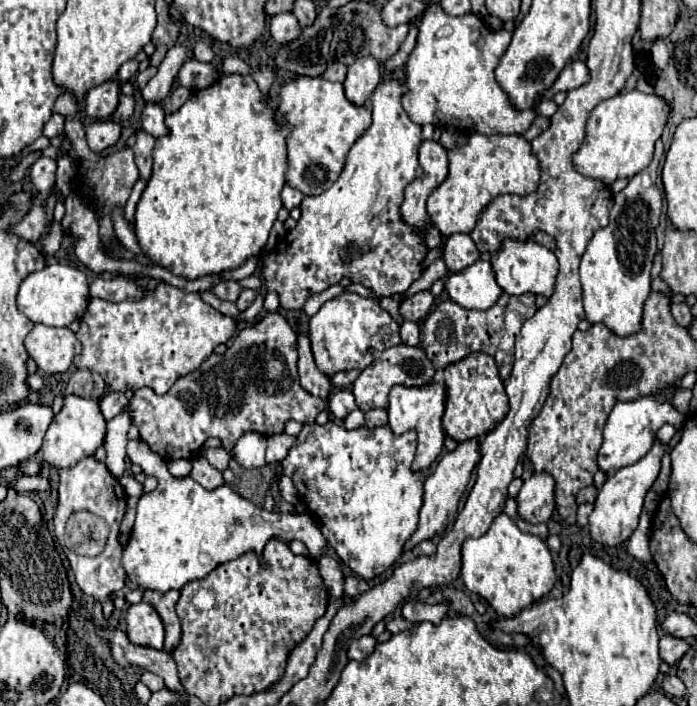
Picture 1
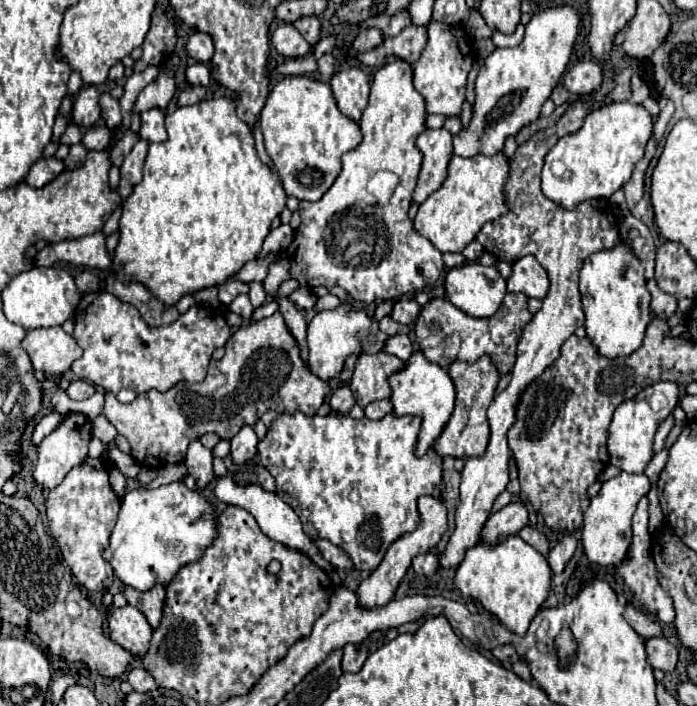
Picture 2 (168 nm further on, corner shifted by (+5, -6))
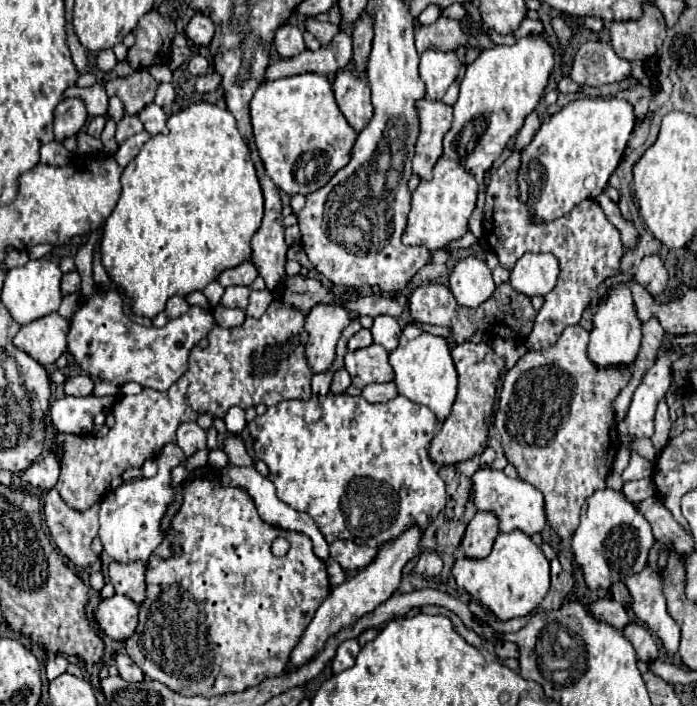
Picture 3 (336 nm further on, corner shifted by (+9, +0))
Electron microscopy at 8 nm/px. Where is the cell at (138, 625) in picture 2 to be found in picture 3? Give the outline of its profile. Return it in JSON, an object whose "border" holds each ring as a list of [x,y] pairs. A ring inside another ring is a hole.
{"border":[[[115,594],[107,600],[101,600],[101,604],[95,610],[95,618],[99,620],[103,632],[113,640],[127,640],[135,628],[137,628],[137,610],[139,606],[133,604],[127,596]]]}

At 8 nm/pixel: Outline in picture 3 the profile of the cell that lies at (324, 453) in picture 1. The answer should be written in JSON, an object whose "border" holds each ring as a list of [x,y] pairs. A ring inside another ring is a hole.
{"border":[[[313,394],[309,400],[269,406],[263,416],[249,422],[255,458],[269,466],[269,480],[275,484],[279,500],[307,512],[327,542],[351,540],[359,546],[383,546],[415,524],[427,528],[445,508],[445,482],[427,454],[435,430],[433,412],[401,394],[385,404],[369,404],[365,398],[349,394]]]}

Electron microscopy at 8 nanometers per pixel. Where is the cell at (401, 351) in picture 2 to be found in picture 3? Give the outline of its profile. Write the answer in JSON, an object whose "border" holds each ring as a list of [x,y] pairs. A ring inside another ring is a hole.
{"border":[[[375,316],[371,334],[373,334],[375,344],[383,346],[387,352],[393,352],[399,344],[401,328],[397,324],[397,318],[393,318],[393,316]]]}

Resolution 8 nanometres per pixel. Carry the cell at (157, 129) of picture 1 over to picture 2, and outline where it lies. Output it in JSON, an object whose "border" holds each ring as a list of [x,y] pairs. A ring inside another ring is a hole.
{"border":[[[147,110],[147,112],[143,112],[141,114],[139,138],[145,140],[147,144],[165,142],[167,132],[165,132],[165,126],[163,126],[163,118],[165,118],[163,110]]]}

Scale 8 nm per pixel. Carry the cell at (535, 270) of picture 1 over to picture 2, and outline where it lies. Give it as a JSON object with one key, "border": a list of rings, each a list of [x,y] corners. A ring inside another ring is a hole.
{"border":[[[525,256],[513,264],[513,272],[507,278],[509,292],[523,292],[529,298],[543,300],[549,290],[549,278],[543,266],[533,258]]]}

